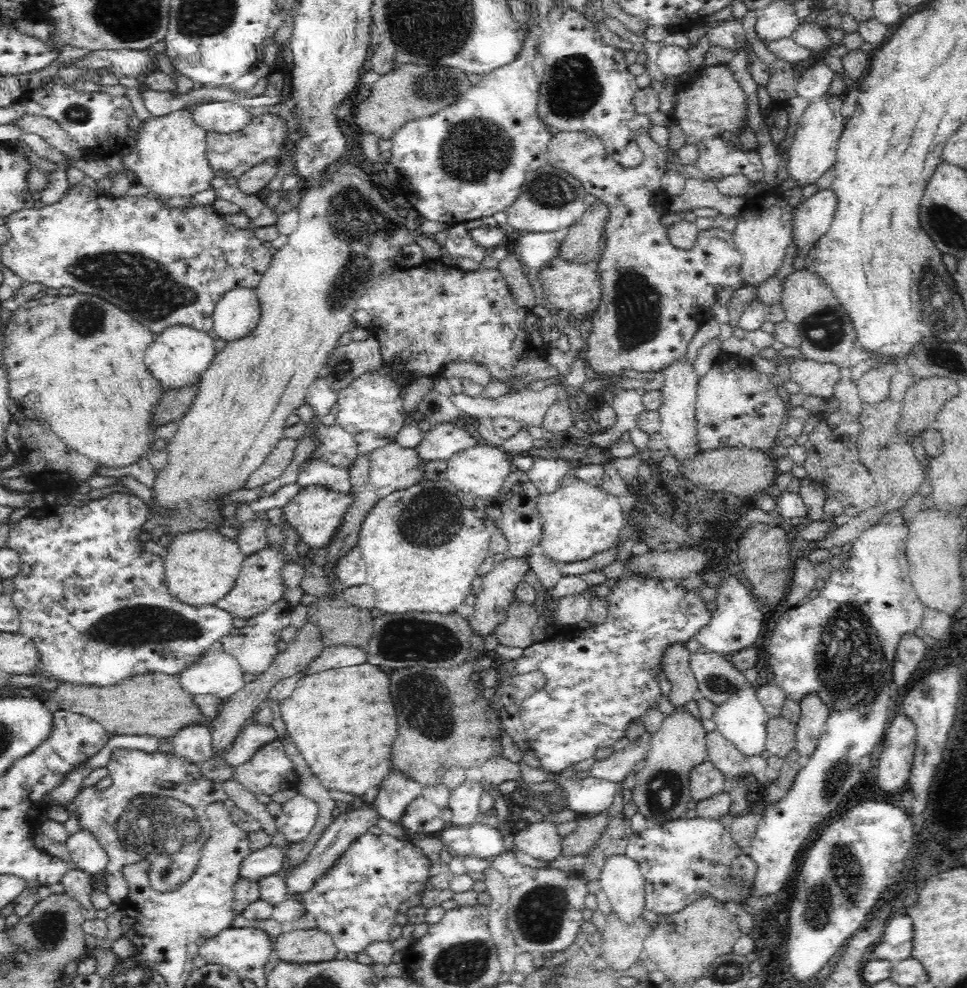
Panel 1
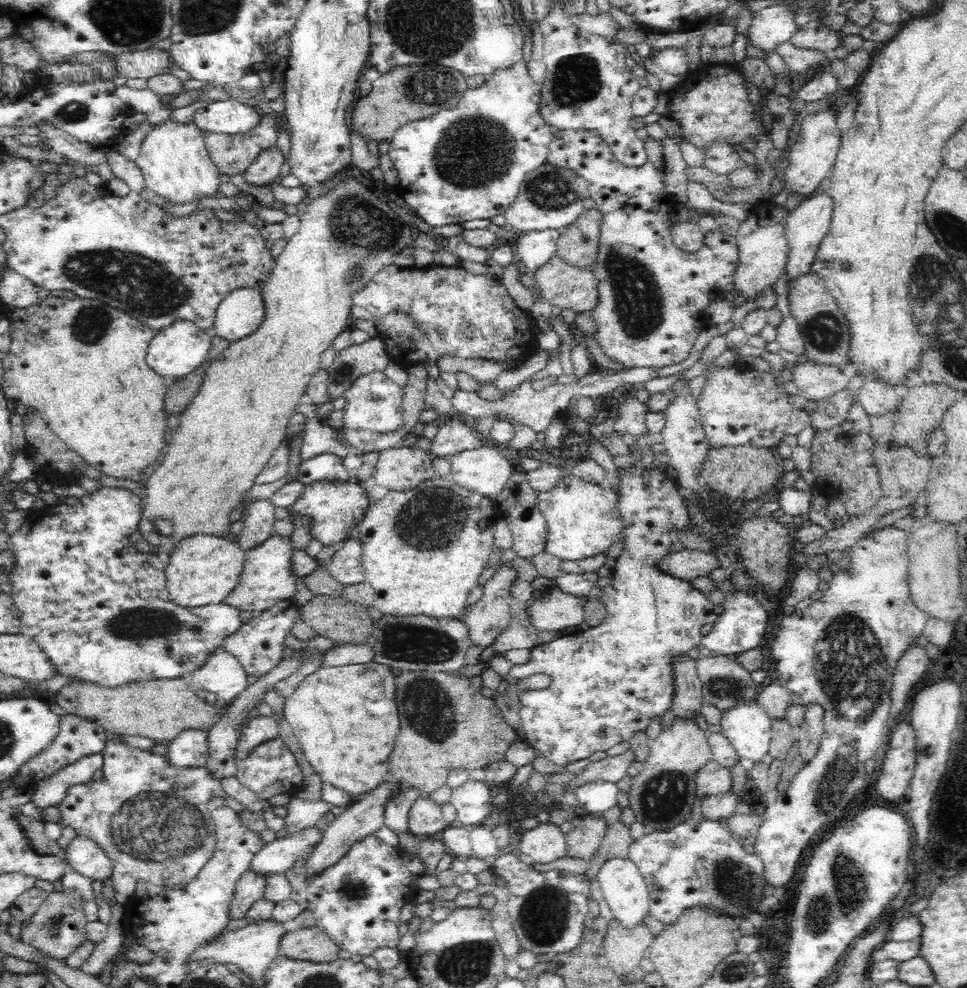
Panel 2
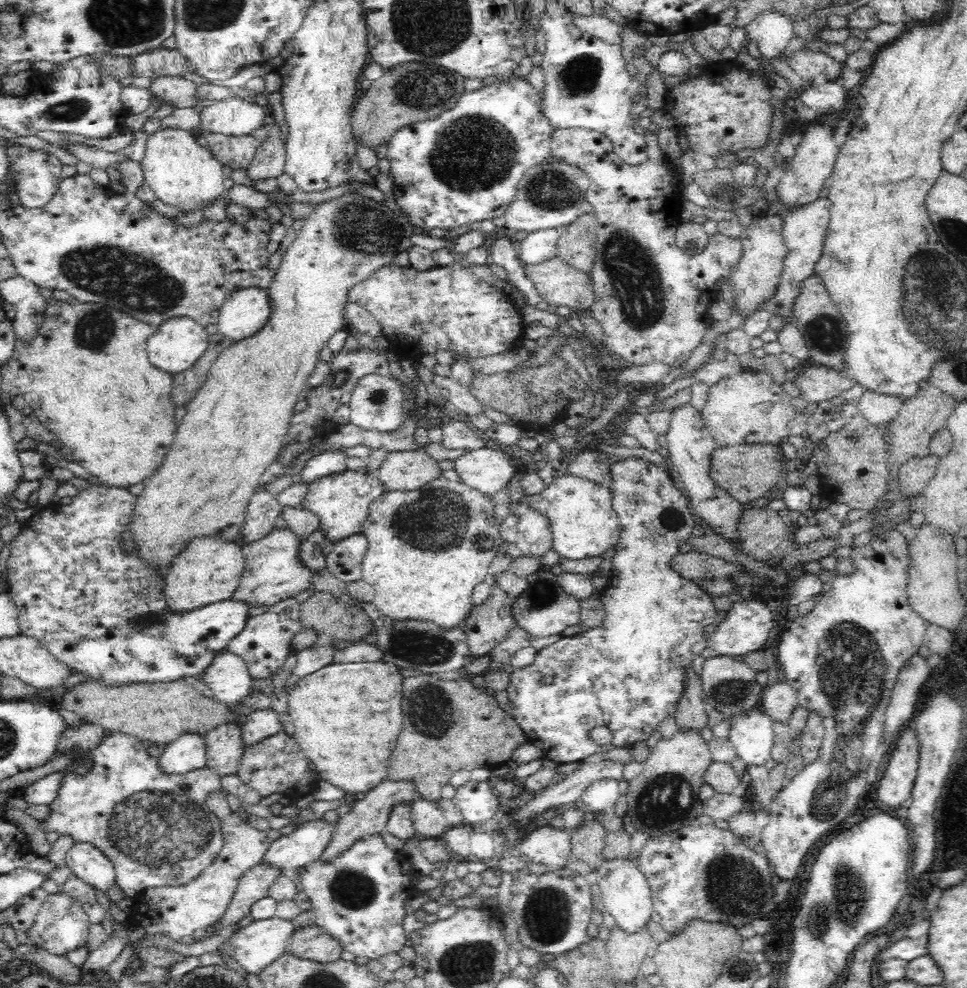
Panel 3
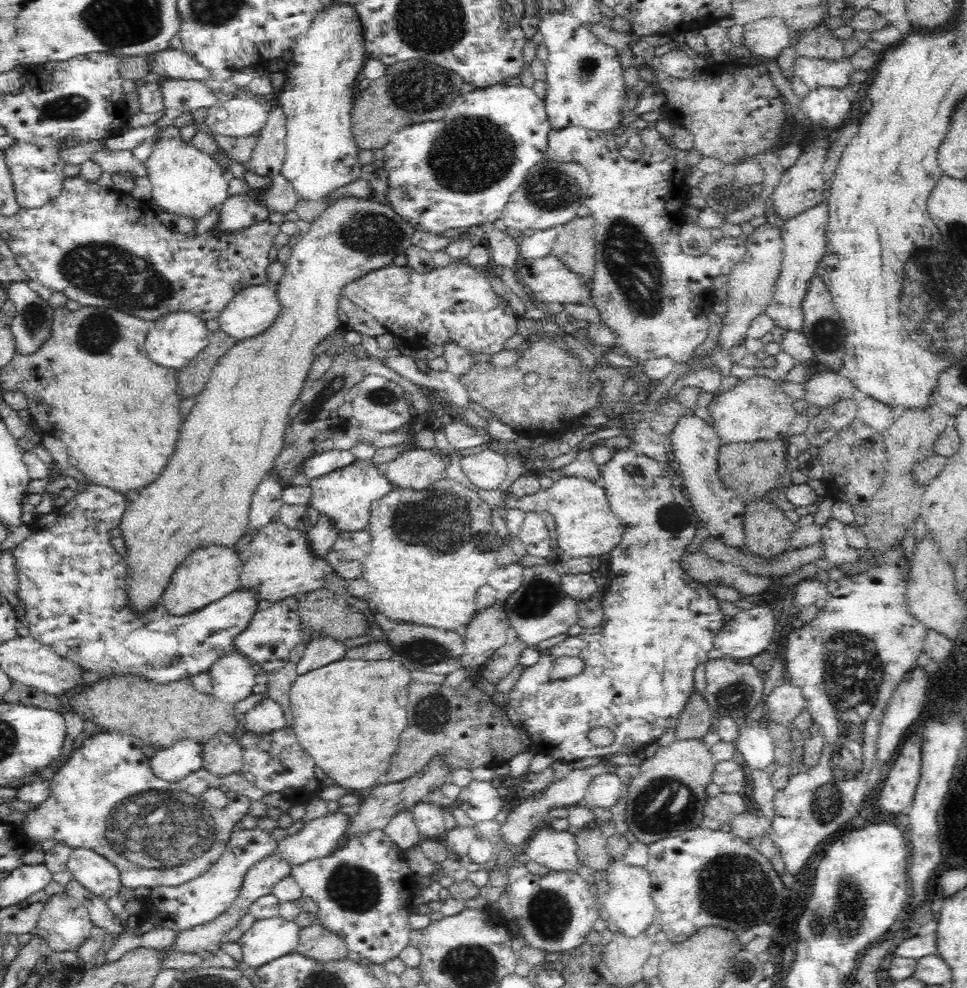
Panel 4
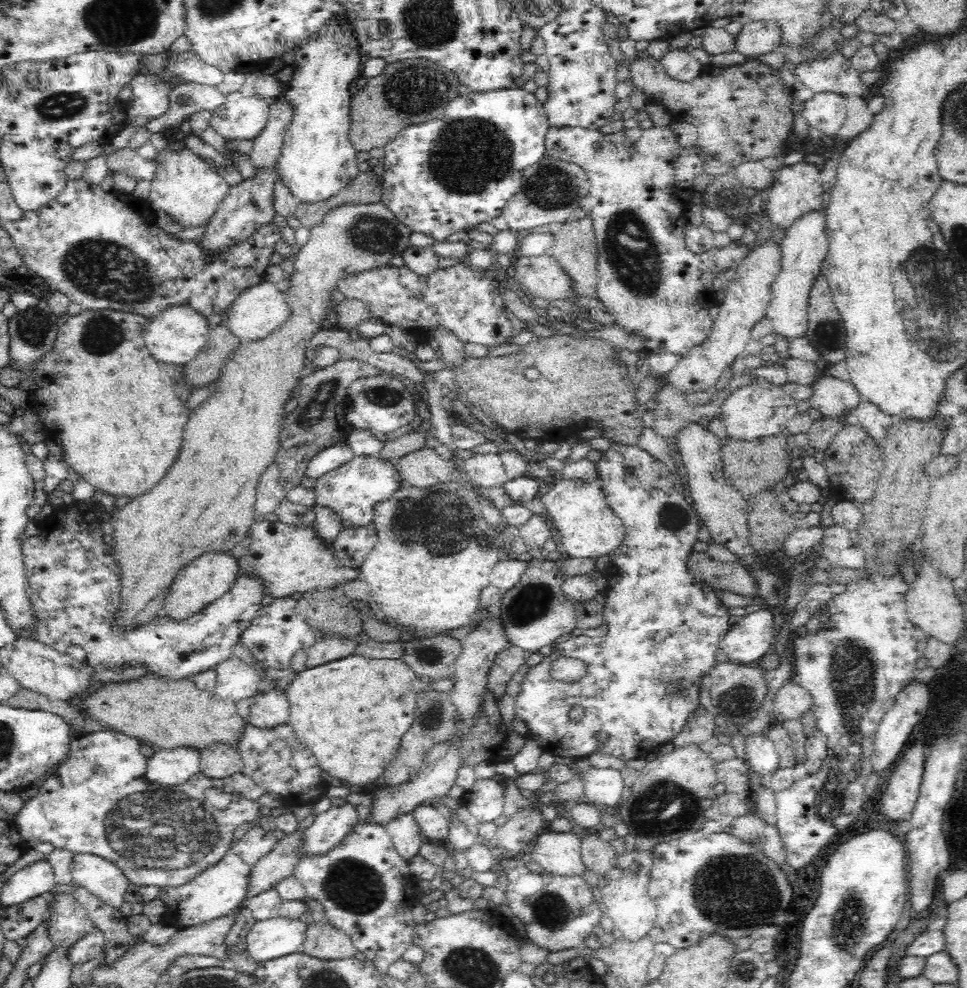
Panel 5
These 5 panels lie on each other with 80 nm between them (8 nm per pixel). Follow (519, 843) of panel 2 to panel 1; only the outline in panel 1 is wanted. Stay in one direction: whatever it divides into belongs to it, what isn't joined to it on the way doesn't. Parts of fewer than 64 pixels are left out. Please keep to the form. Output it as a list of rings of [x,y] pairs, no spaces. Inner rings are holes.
[[[547,818],[529,823],[522,830],[511,830],[509,834],[509,842],[513,850],[528,854],[546,864],[563,856],[562,840],[563,836],[560,836],[557,824]]]

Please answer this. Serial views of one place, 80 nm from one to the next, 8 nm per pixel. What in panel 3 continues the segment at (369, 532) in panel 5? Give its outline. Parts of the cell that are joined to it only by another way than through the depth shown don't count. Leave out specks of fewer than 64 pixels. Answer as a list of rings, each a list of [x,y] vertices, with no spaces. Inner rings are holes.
[[[364,533],[353,534],[336,541],[332,551],[326,555],[326,569],[343,582],[361,580],[363,558],[368,548]]]

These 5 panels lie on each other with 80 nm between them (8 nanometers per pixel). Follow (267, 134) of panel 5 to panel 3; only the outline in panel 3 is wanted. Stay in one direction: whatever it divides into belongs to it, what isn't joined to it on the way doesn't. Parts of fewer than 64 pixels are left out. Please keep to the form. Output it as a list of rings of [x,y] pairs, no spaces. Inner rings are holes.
[[[275,121],[267,123],[269,135],[260,147],[250,165],[247,176],[252,180],[262,178],[278,178],[285,169],[286,148],[282,140],[282,130]]]

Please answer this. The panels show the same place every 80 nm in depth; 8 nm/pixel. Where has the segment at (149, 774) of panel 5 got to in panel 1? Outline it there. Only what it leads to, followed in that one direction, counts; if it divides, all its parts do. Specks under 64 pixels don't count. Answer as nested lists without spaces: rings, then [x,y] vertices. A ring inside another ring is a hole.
[[[190,724],[178,730],[172,738],[172,752],[178,758],[186,758],[190,762],[201,764],[210,760],[213,755],[210,725]]]

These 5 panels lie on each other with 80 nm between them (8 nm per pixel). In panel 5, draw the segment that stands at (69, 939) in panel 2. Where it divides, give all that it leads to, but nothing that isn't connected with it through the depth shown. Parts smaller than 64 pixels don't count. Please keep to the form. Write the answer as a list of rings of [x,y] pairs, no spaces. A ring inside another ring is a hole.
[[[72,893],[56,894],[49,906],[50,916],[46,918],[46,925],[54,947],[68,951],[79,938],[92,932],[94,926],[87,910]]]

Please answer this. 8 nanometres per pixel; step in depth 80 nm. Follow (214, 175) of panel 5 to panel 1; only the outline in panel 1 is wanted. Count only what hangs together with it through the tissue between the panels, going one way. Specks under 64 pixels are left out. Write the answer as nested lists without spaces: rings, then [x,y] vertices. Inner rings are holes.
[[[193,109],[172,112],[167,116],[150,117],[141,126],[137,144],[131,153],[122,156],[125,168],[132,171],[142,186],[164,198],[192,197],[210,190],[214,171],[206,155],[207,132],[194,121]]]

